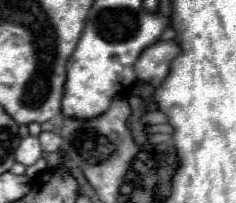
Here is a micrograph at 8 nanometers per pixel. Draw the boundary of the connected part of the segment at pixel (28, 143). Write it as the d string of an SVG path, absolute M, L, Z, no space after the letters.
M32 135L22 137L22 141L20 141L18 149L16 149L16 161L28 167L28 165L36 163L40 157L42 157L42 149L40 149L38 137L32 137Z

